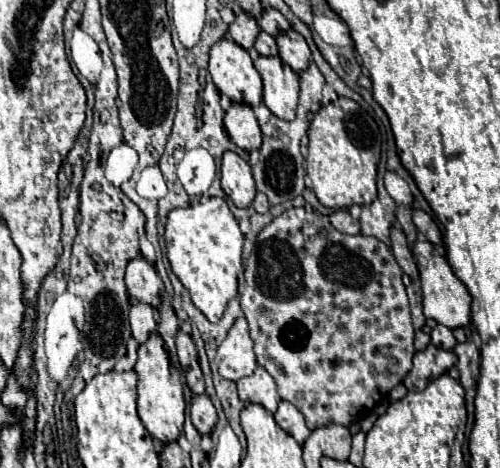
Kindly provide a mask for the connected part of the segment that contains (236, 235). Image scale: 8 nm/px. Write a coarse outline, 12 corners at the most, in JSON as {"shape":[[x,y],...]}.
{"shape":[[223,198],[171,210],[165,246],[217,322],[237,296],[243,234]]}

